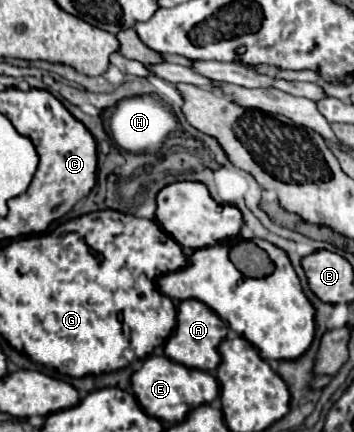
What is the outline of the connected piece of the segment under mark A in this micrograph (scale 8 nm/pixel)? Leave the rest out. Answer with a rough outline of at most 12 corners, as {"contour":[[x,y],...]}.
{"contour":[[183,300],[163,344],[173,362],[215,370],[227,326],[203,302]]}

